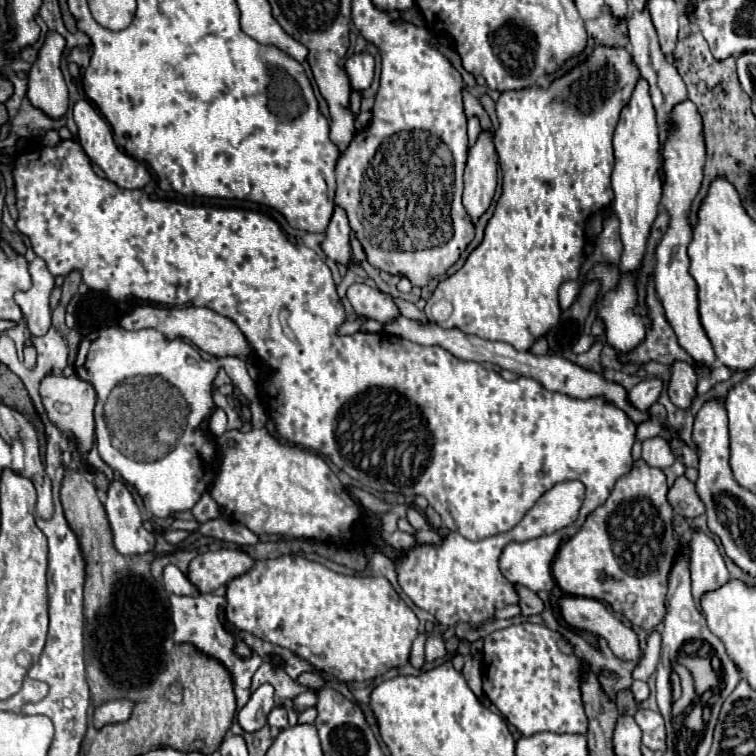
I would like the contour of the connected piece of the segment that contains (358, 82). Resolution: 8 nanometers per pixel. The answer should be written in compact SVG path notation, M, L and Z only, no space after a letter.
M367 52L353 54L353 56L345 62L345 72L347 72L349 80L351 80L351 110L353 110L355 114L359 114L361 92L371 86L373 74L375 74L373 56L369 56Z

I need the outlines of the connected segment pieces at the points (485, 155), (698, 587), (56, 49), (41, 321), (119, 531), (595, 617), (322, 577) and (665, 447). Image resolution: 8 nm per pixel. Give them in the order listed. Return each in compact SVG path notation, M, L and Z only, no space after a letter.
M481 132L477 144L469 150L465 166L465 192L463 206L471 216L471 222L477 220L489 210L491 200L497 188L497 160L495 146L489 140L487 132Z
M691 534L691 590L695 596L695 604L701 610L701 598L715 588L721 588L729 580L729 572L725 568L723 556L719 554L715 542L701 534Z
M49 32L37 62L31 66L27 80L29 102L35 108L43 110L53 120L65 116L69 106L67 84L59 70L63 48L65 48L65 38L57 32Z
M39 256L29 264L29 274L33 278L33 286L27 292L19 292L15 296L15 302L23 310L23 316L31 334L43 336L51 328L49 296L55 286L55 280L53 280L53 274L47 270L45 260Z
M111 482L103 506L107 510L115 548L121 554L133 556L153 550L155 536L143 528L143 516L123 482Z
M561 596L557 600L557 606L559 606L561 618L567 622L567 626L577 628L581 632L591 632L595 636L601 636L601 638L605 638L609 642L609 648L613 650L613 654L617 658L639 662L641 650L639 650L639 638L637 638L637 634L629 626L621 624L615 618L615 614L601 600L595 600L595 598L577 598L577 596Z
M299 556L259 560L247 574L231 580L227 584L227 620L261 640L289 648L339 682L373 680L391 668L405 666L419 626L415 612L399 598L387 578L343 576Z
M651 438L643 442L643 452L641 458L645 460L647 466L651 468L669 468L675 462L675 454L671 452L669 444L665 438Z

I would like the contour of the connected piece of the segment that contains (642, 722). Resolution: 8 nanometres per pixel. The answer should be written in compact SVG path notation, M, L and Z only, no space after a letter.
M639 708L635 714L635 722L643 732L643 744L651 750L665 752L665 722L659 712Z

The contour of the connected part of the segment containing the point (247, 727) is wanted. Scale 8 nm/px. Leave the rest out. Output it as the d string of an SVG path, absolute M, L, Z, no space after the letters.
M263 684L257 688L249 702L243 706L243 710L237 714L237 720L245 732L257 732L267 724L267 716L273 710L273 688L269 684Z

